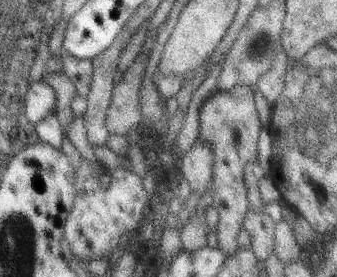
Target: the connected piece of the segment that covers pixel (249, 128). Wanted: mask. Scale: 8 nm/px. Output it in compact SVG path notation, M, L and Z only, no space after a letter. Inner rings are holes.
M233 85L231 90L226 88L212 92L198 108L199 131L196 140L209 145L213 157L210 178L211 205L217 210L217 224L211 243L217 251L227 257L239 249L235 239L242 228L242 220L247 211L243 166L247 162L257 163L257 139L259 131L263 128L254 108L254 94L247 87Z

